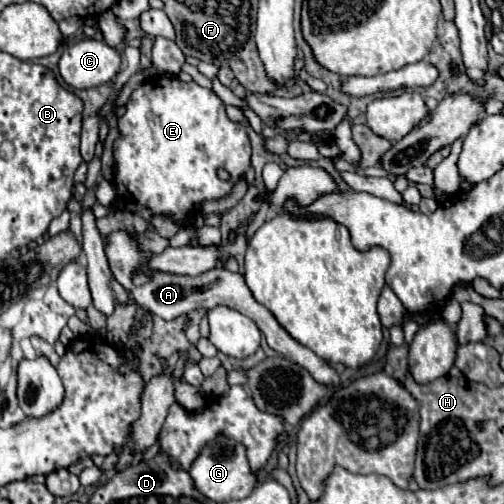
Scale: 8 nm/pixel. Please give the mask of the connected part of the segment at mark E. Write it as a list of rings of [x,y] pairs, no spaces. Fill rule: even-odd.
[[[150,77],[128,99],[126,113],[118,119],[120,137],[114,141],[114,187],[116,207],[132,211],[150,219],[154,215],[168,215],[180,223],[188,223],[194,209],[204,199],[220,199],[230,193],[232,185],[242,177],[250,165],[250,141],[242,123],[232,123],[226,117],[224,103],[210,89],[198,83],[184,83],[178,77]],[[226,169],[230,181],[220,181],[216,171]]]

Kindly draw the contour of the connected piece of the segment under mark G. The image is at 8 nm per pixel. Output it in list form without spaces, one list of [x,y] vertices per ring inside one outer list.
[[[220,437],[216,441],[208,443],[200,451],[198,459],[192,463],[190,475],[192,475],[194,487],[204,497],[212,499],[214,503],[226,503],[226,501],[232,501],[232,499],[244,499],[244,497],[250,495],[250,491],[256,485],[256,475],[248,467],[244,445],[240,445],[240,443],[236,443],[234,439],[228,439],[228,437]]]

